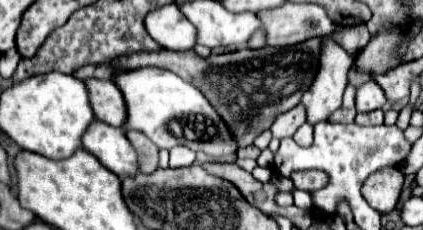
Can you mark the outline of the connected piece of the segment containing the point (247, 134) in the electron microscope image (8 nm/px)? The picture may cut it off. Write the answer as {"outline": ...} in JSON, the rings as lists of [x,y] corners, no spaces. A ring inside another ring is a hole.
{"outline":[[[320,38],[306,40],[302,44],[290,48],[270,48],[264,46],[260,50],[236,50],[230,54],[200,58],[194,50],[176,52],[168,48],[160,48],[158,52],[134,52],[130,56],[118,56],[118,60],[110,60],[108,64],[88,64],[74,70],[72,76],[78,80],[86,78],[102,78],[112,80],[118,70],[128,68],[128,60],[132,60],[132,68],[140,66],[162,66],[184,80],[190,80],[212,104],[212,108],[220,114],[224,124],[234,136],[238,148],[246,148],[254,142],[258,134],[268,130],[278,114],[288,112],[294,108],[302,94],[314,82],[318,70],[318,52],[320,52]],[[196,66],[196,74],[194,74]]]}

